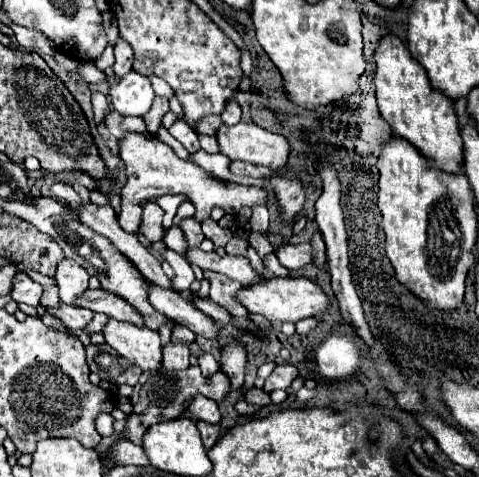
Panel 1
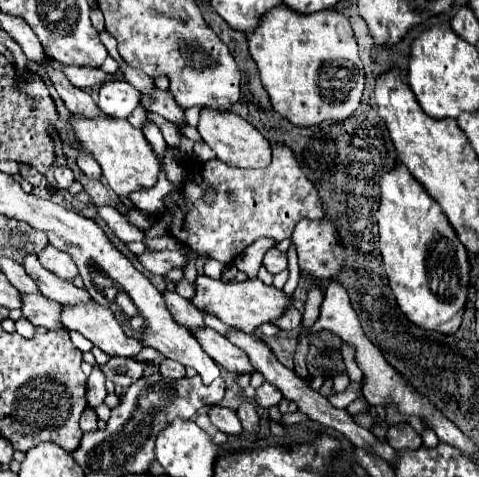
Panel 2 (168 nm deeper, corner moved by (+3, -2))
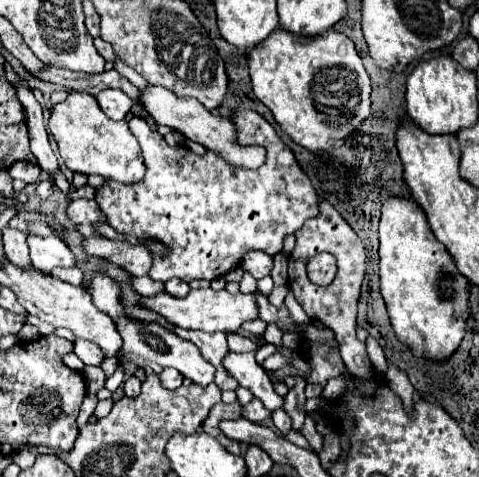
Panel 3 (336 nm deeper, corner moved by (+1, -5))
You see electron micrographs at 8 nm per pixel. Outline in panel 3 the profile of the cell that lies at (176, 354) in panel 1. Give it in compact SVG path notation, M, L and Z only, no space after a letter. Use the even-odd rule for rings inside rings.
M165 368L165 370L159 374L159 378L161 378L161 384L163 384L165 388L169 388L169 390L179 388L181 382L183 382L183 374L179 374L179 370L175 370L175 368Z

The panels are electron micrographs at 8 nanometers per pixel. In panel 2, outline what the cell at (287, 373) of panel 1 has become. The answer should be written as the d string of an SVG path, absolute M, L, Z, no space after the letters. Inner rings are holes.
M263 383L257 391L255 391L255 401L257 405L269 409L273 405L279 405L281 395L277 395L277 391L273 391L273 387L269 387L269 383Z

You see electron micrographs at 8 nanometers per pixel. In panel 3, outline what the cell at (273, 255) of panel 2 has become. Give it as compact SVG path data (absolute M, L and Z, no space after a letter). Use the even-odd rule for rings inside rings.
M249 252L249 254L245 254L245 258L241 262L241 268L251 272L259 280L259 278L271 274L273 258L269 254L263 254L263 252Z

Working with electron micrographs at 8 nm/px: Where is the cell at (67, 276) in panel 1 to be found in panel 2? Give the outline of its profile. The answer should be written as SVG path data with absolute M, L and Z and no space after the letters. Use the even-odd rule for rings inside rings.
M47 245L45 249L41 249L37 253L37 259L45 269L53 271L55 275L61 275L61 279L69 279L71 281L79 273L75 263L73 263L73 259L71 259L71 255L65 253L65 251L55 249L53 245Z

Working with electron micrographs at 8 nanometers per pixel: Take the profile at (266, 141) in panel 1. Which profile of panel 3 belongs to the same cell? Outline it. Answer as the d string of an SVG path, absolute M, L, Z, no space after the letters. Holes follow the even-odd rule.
M149 86L147 90L141 92L141 104L143 108L149 112L149 116L153 116L153 120L157 124L165 124L169 128L179 130L181 134L185 134L189 140L203 144L207 150L219 154L221 158L225 158L227 164L235 166L235 168L247 168L247 170L257 170L259 166L263 166L265 162L265 150L261 146L243 146L241 142L237 142L237 134L235 134L235 124L219 114L209 112L199 100L195 98L179 98L173 92L169 92L167 88L161 86Z

